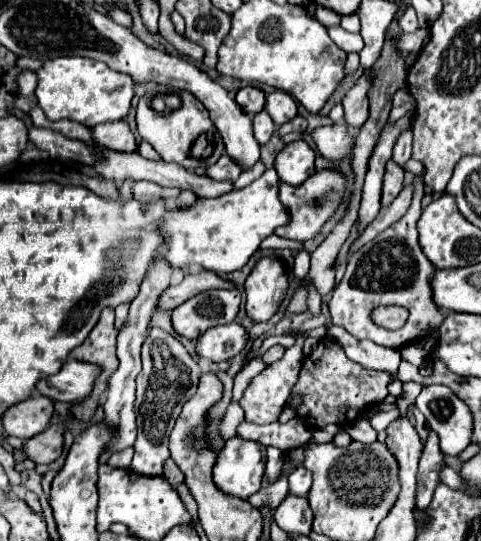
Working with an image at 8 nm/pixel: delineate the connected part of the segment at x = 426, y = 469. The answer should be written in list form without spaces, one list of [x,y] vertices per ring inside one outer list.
[[[430,432],[420,464],[418,464],[418,488],[416,488],[416,508],[418,510],[424,510],[430,504],[432,492],[436,490],[436,484],[440,482],[438,472],[442,464],[444,460],[442,460],[442,452],[438,446],[438,436],[436,432]]]

